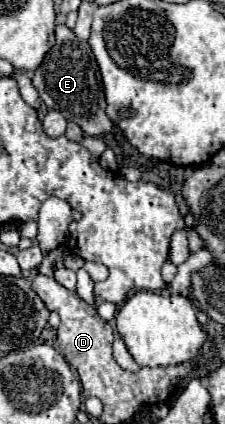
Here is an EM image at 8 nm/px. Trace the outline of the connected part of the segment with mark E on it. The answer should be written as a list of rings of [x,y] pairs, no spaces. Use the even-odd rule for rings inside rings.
[[[65,23],[57,25],[55,35],[57,35],[57,41],[53,49],[45,55],[45,61],[37,67],[33,75],[33,85],[39,91],[41,101],[49,109],[61,111],[69,121],[75,121],[85,135],[103,137],[111,133],[115,123],[111,123],[105,111],[107,101],[105,101],[103,81],[101,81],[101,73],[89,43],[79,41]]]

